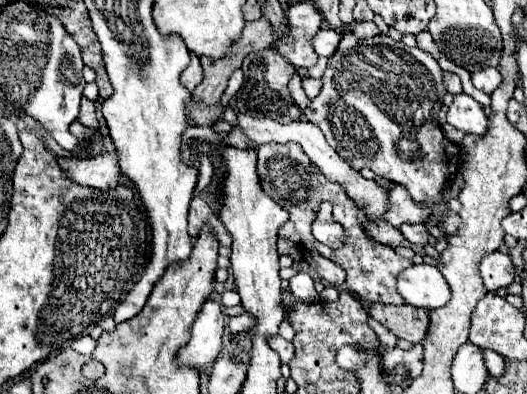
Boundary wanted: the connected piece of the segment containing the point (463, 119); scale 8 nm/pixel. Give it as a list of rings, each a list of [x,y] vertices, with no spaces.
[[[461,92],[455,96],[453,104],[447,110],[447,124],[473,134],[485,134],[487,130],[487,116],[483,106],[473,100],[469,94]]]

